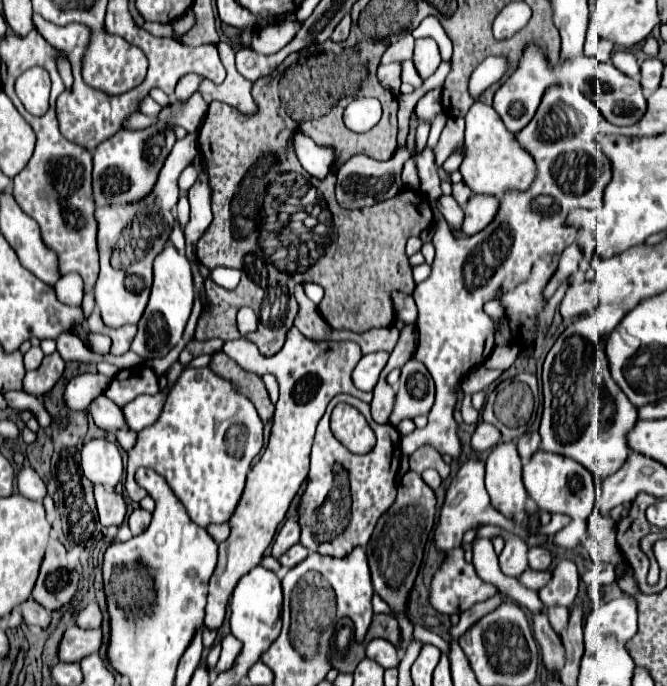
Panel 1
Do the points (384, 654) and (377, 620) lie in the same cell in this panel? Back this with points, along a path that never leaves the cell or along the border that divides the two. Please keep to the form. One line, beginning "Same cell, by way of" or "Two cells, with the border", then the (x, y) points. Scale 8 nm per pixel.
Two cells, with the border (370, 641), (375, 638), (386, 639), (386, 641), (390, 641), (392, 645), (395, 645), (398, 649), (400, 649)

